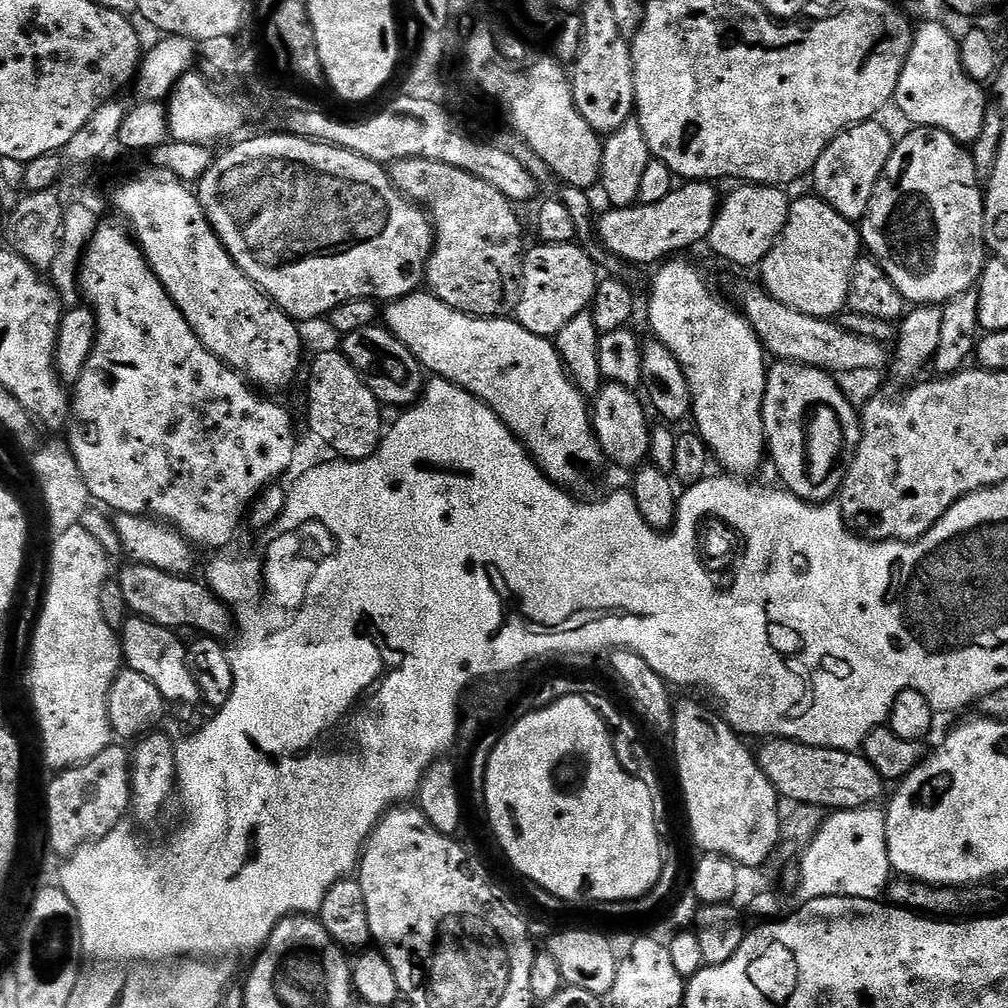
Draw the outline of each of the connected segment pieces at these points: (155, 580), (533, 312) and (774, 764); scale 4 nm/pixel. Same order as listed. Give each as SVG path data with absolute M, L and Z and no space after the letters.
M135 562L128 563L116 583L122 586L123 598L131 613L144 616L163 628L181 630L193 628L200 636L213 638L231 637L234 632L234 621L228 606L213 595L211 589L203 582L194 582L188 576L170 575L154 566Z
M579 243L570 244L541 244L536 248L529 247L522 257L520 270L520 297L516 299L514 319L521 324L530 334L538 334L545 338L555 338L579 312L585 311L591 305L592 296L596 293L598 275L596 276L596 264L583 252Z
M768 738L758 748L758 763L766 778L772 783L777 793L785 801L792 800L793 805L817 804L825 810L851 810L853 808L870 808L879 805L885 799L886 781L874 766L859 751L847 752L841 748L815 748L809 744L799 744L797 740Z

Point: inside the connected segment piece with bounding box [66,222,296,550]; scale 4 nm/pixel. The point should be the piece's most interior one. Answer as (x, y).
(158, 425)

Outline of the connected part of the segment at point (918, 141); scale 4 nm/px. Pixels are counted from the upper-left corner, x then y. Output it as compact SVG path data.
M919 126L911 129L909 136L904 136L895 141L890 158L882 170L880 180L876 184L874 194L870 198L868 212L864 215L858 231L863 247L867 255L873 257L880 263L882 270L886 270L886 278L898 286L898 294L904 296L905 301L912 306L943 306L950 298L954 298L963 292L973 291L977 287L980 275L986 263L986 245L984 243L984 192L982 191L982 176L978 171L975 162L972 160L972 153L965 145L961 144L950 134L946 134L937 128L921 128Z

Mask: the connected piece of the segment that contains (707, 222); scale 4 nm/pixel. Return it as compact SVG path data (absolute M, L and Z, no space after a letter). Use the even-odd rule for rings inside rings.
M703 180L684 182L673 187L662 202L641 204L630 208L609 207L608 212L599 213L595 221L595 235L604 243L605 248L622 260L632 264L659 265L661 262L675 257L683 248L692 248L696 243L707 241L712 221L718 211L718 196L711 183Z

